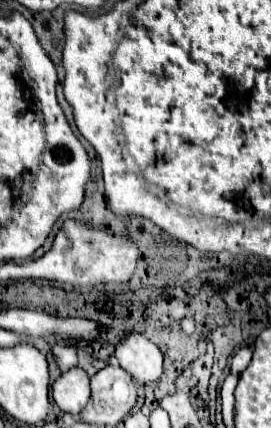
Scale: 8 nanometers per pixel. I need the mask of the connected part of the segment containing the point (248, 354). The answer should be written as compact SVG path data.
M252 346L240 348L230 362L230 374L234 374L234 376L242 374L242 370L246 370L246 366L250 364L250 358L252 358Z

